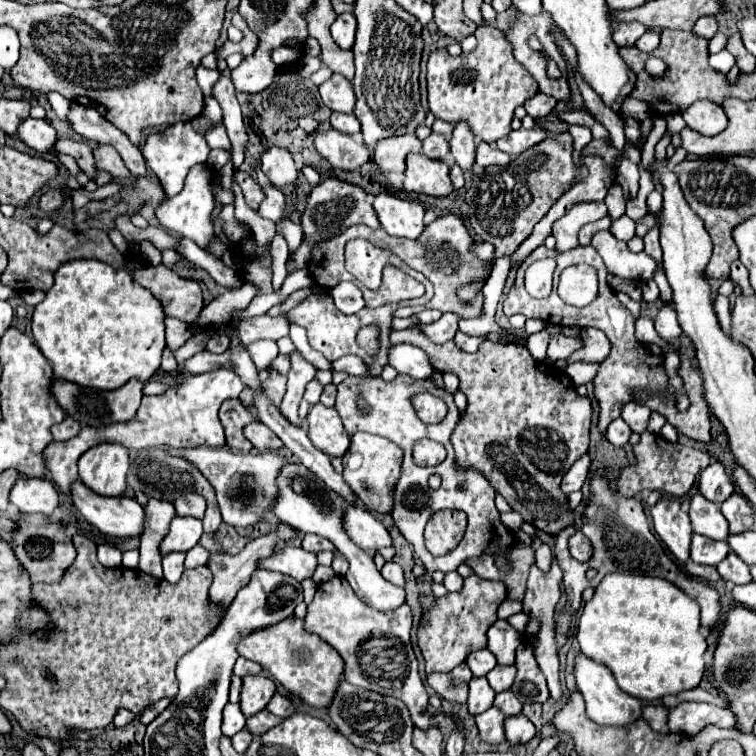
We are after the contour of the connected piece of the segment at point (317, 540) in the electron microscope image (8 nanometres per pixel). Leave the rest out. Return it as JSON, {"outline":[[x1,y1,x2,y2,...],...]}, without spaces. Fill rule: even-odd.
{"outline":[[307,533,307,535,303,537,301,547,303,547,305,551,311,551,311,553,319,553,319,551,323,551,323,549,335,551,335,545,333,545,329,539,319,537,319,535,313,535,313,533]]}

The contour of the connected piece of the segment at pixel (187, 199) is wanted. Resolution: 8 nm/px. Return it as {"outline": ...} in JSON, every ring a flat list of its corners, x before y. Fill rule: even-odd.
{"outline":[[199,163,199,165,193,165,189,169,183,191,179,195,175,195,173,199,163,201,157,207,157,219,159,219,159,223,163,227,175,231,181,237,185,235,187,239,193,239,197,245,201,245,201,249,207,249,207,243,213,237,213,225,209,221,213,205,215,203,213,203,213,193,209,189,209,173,207,173,205,163]]}

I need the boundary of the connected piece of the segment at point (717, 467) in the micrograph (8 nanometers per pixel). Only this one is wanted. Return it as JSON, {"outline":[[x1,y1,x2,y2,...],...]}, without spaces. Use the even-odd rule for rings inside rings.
{"outline":[[713,461,709,467,701,471,697,487,707,501,717,505,721,505,735,491,731,477,725,473,725,467,719,461]]}

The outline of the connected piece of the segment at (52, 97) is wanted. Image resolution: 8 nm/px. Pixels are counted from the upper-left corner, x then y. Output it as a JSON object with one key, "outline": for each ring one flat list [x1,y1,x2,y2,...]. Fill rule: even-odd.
{"outline":[[49,93,47,99,49,99,53,111,57,113,57,117,59,117,61,121,65,121,65,123,71,127,71,121,67,119,67,113,69,113,69,105,71,105,71,101,65,99,63,95,57,95,57,93]]}

